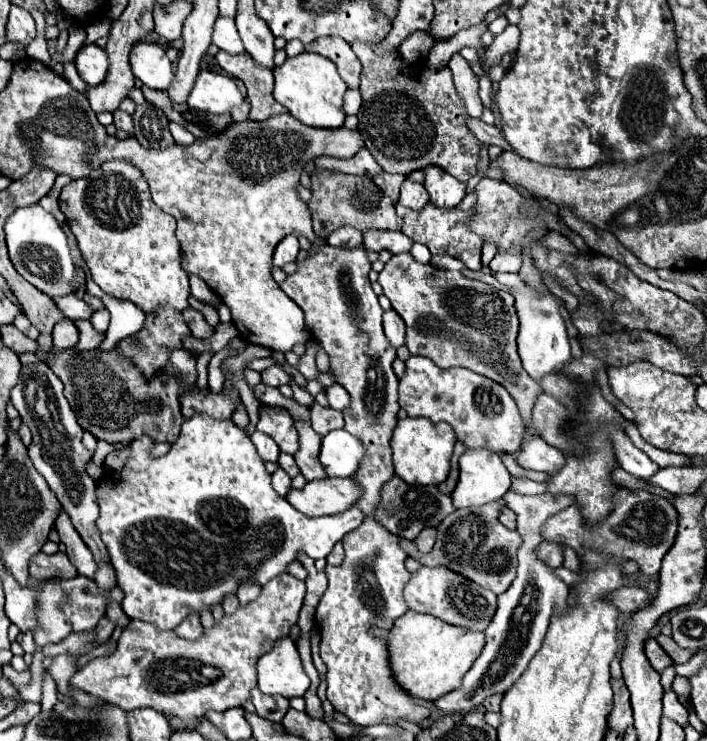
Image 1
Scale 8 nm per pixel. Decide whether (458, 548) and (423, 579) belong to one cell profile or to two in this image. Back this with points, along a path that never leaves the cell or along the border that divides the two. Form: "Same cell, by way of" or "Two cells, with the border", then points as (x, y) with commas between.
Two cells, with the border (422, 566), (446, 567), (470, 579), (473, 583), (490, 589), (498, 596)

